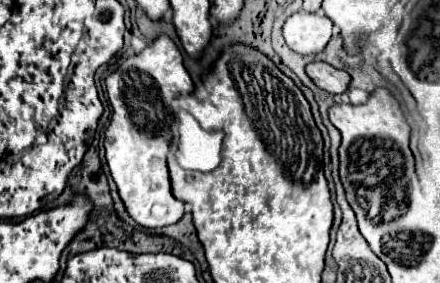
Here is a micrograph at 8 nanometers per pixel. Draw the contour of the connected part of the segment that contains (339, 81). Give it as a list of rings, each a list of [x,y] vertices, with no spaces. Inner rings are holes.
[[[310,62],[306,66],[306,74],[318,88],[330,94],[342,94],[350,84],[350,74],[346,70],[338,70],[326,62]]]

